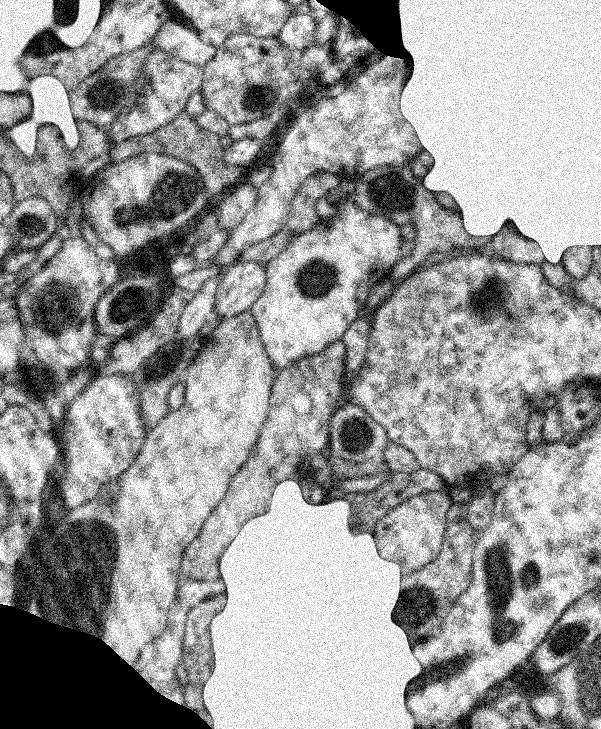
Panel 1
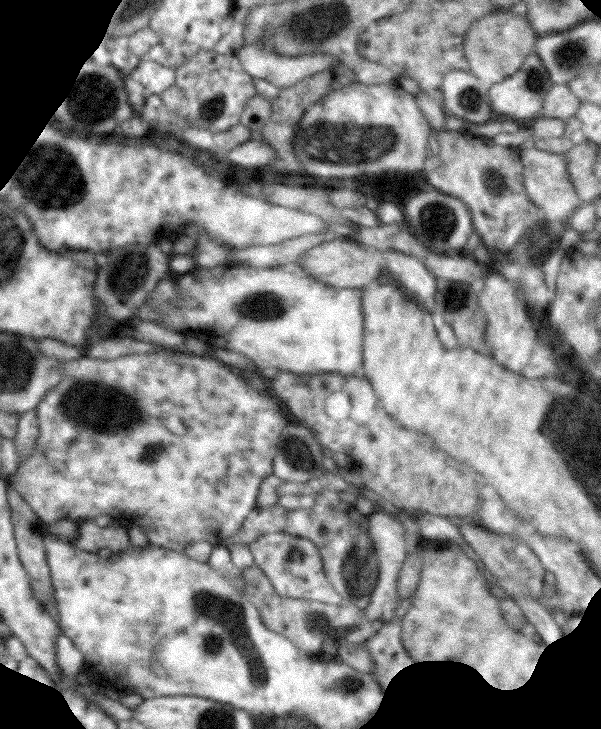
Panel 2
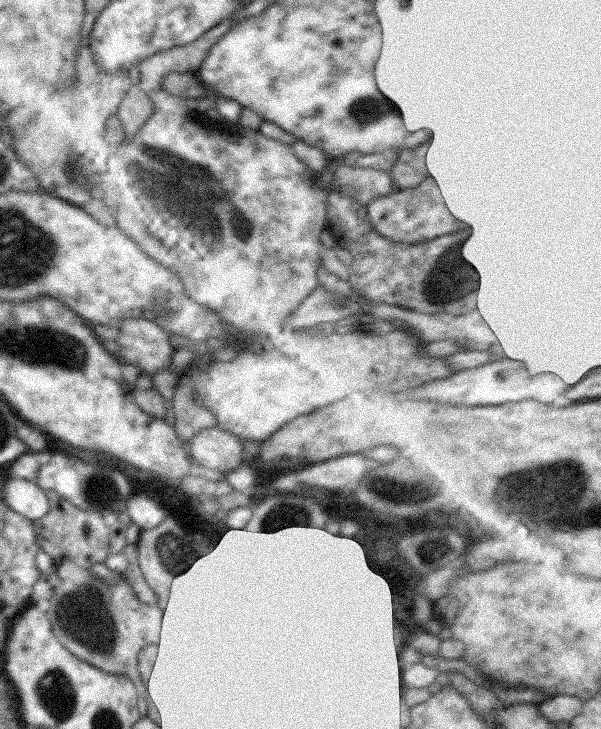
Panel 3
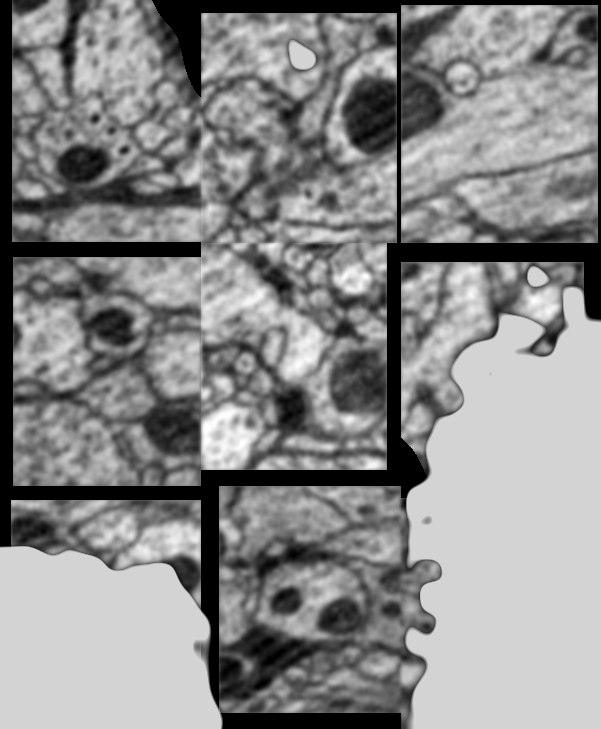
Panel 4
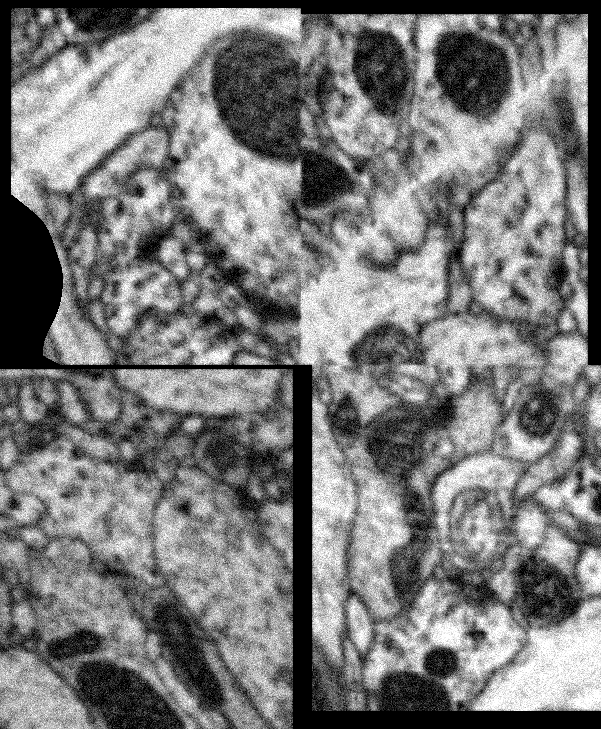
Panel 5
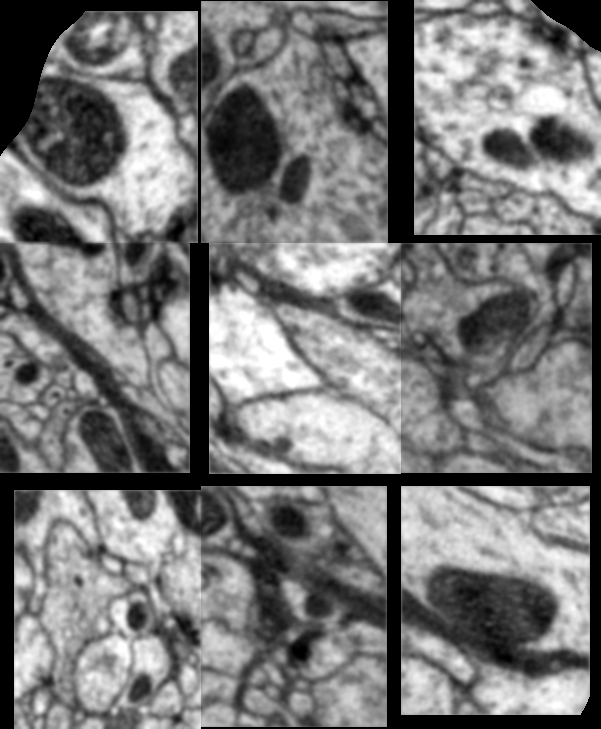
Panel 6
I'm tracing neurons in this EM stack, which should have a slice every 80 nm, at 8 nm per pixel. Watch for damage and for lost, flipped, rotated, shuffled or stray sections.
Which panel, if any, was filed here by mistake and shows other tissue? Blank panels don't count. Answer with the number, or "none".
5

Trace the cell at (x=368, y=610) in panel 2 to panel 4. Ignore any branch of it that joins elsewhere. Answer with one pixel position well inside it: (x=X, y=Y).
(x=540, y=299)

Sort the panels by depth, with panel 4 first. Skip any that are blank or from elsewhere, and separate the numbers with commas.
4, 1, 2, 6, 3

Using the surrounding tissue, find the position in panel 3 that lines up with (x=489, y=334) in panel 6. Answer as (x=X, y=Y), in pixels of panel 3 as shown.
(x=468, y=275)

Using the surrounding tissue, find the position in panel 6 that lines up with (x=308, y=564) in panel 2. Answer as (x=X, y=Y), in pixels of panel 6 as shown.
(x=481, y=267)

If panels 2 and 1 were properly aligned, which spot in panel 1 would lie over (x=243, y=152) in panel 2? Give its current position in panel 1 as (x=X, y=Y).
(x=243, y=148)

